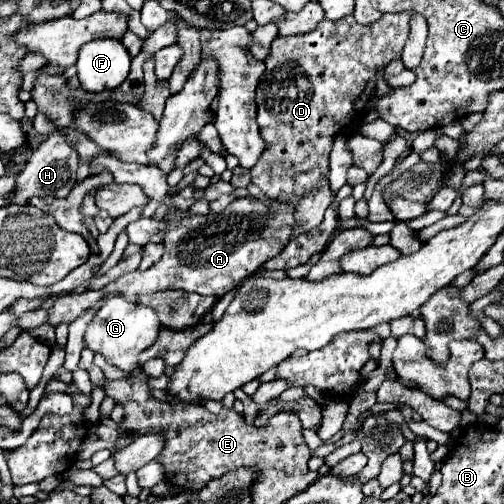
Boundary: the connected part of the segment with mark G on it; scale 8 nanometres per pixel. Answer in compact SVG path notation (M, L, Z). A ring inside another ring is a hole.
M111 297L103 303L103 307L95 313L93 321L87 325L85 331L85 347L93 353L101 353L107 363L115 365L121 371L135 371L139 369L139 353L151 347L161 331L161 321L151 307L145 305L131 305L123 297Z

